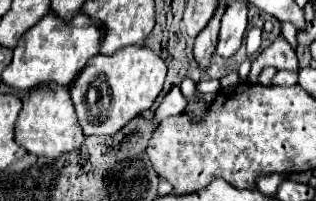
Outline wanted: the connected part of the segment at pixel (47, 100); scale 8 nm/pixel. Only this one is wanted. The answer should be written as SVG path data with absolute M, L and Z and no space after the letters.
M40 85L32 89L16 119L16 143L26 147L29 153L47 158L77 150L86 139L82 133L80 125L76 125L76 109L72 105L70 89L64 85Z

